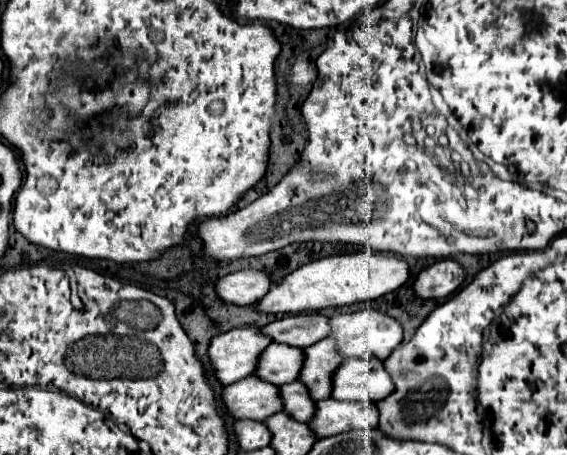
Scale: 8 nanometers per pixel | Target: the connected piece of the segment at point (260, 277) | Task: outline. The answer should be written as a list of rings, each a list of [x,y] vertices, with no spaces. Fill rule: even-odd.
[[[239,271],[217,281],[217,295],[233,305],[251,305],[267,295],[273,283],[273,271]]]

